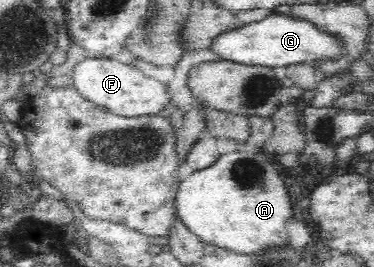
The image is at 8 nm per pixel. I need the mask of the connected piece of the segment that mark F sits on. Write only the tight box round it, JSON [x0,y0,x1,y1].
[73,58,170,117]

